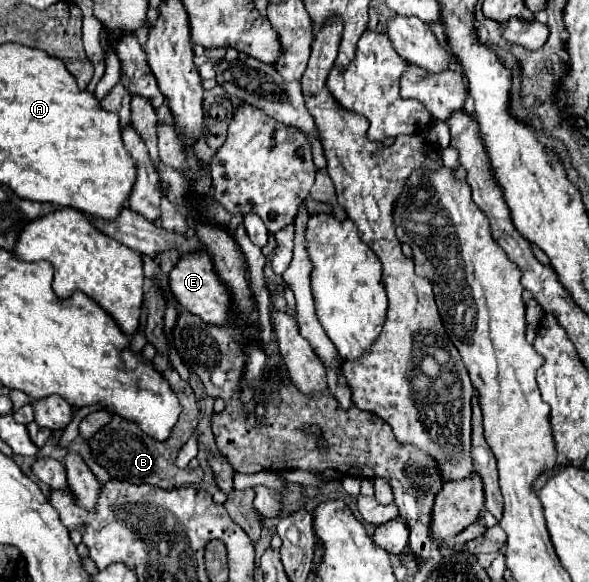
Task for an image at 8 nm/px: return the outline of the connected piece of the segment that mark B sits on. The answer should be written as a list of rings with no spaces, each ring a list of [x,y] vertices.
[[[173,368],[165,370],[163,378],[171,384],[171,388],[175,390],[175,394],[177,394],[177,398],[183,406],[181,416],[179,416],[177,424],[173,426],[173,436],[169,436],[165,442],[157,442],[155,438],[145,434],[135,422],[129,422],[129,420],[115,414],[107,426],[103,426],[97,434],[93,434],[87,440],[93,460],[99,466],[103,466],[111,474],[113,480],[131,482],[131,484],[151,484],[151,486],[165,488],[165,490],[171,490],[175,486],[179,488],[179,486],[185,486],[185,484],[199,484],[203,480],[203,470],[201,468],[191,470],[191,468],[179,468],[175,464],[179,448],[195,434],[195,428],[197,428],[199,412],[197,412],[195,394],[193,394],[191,386],[187,382],[183,382]]]

